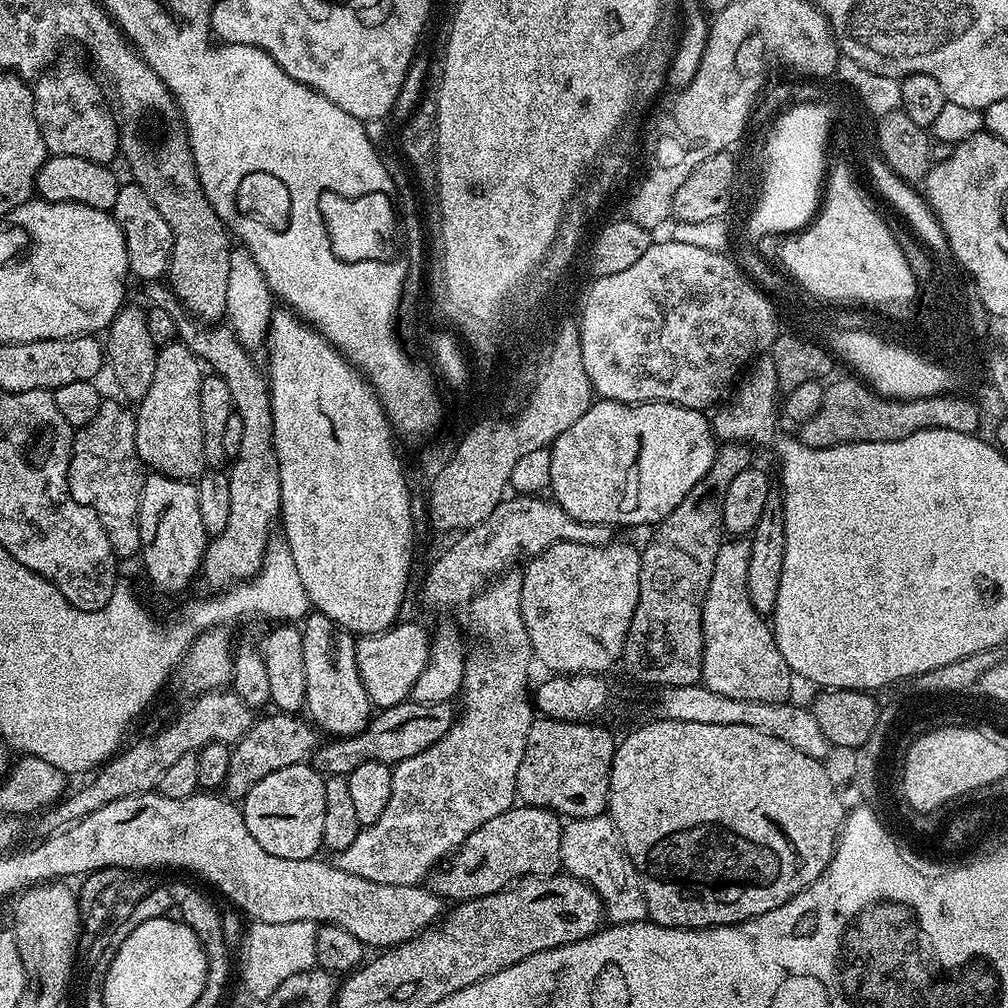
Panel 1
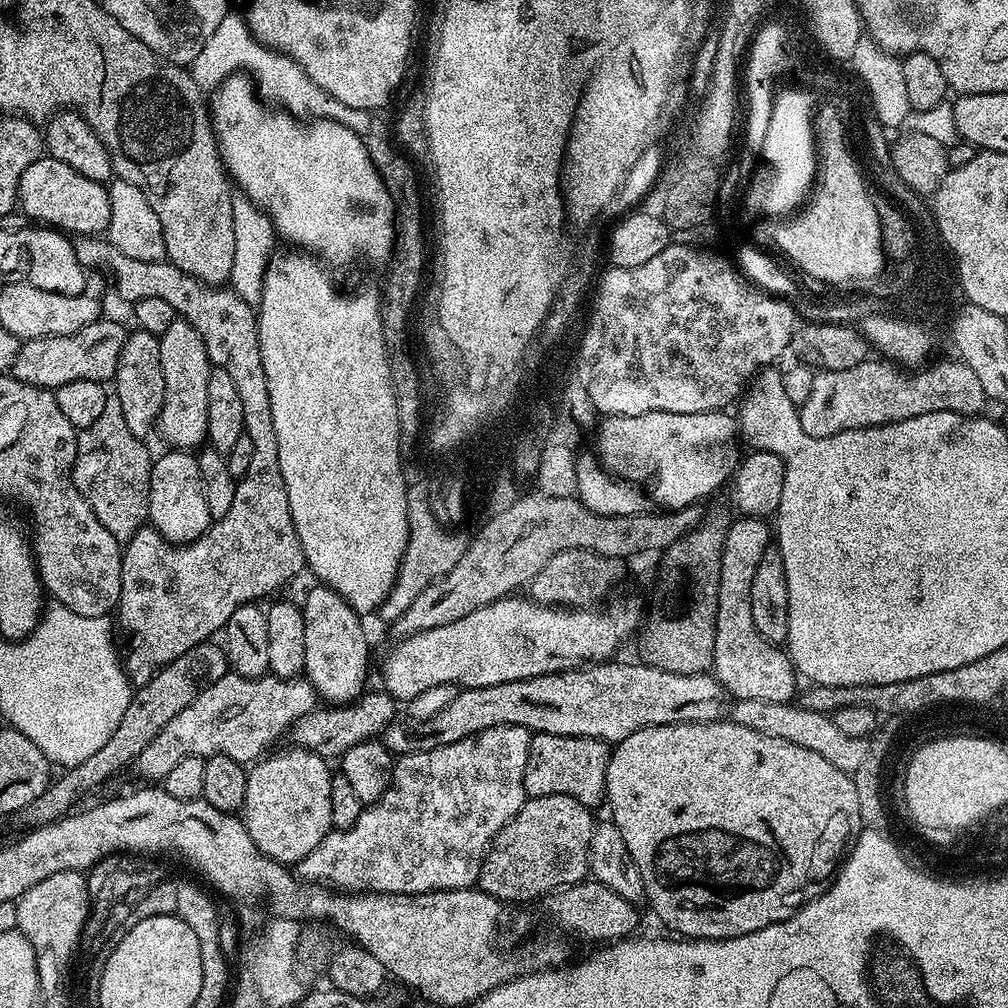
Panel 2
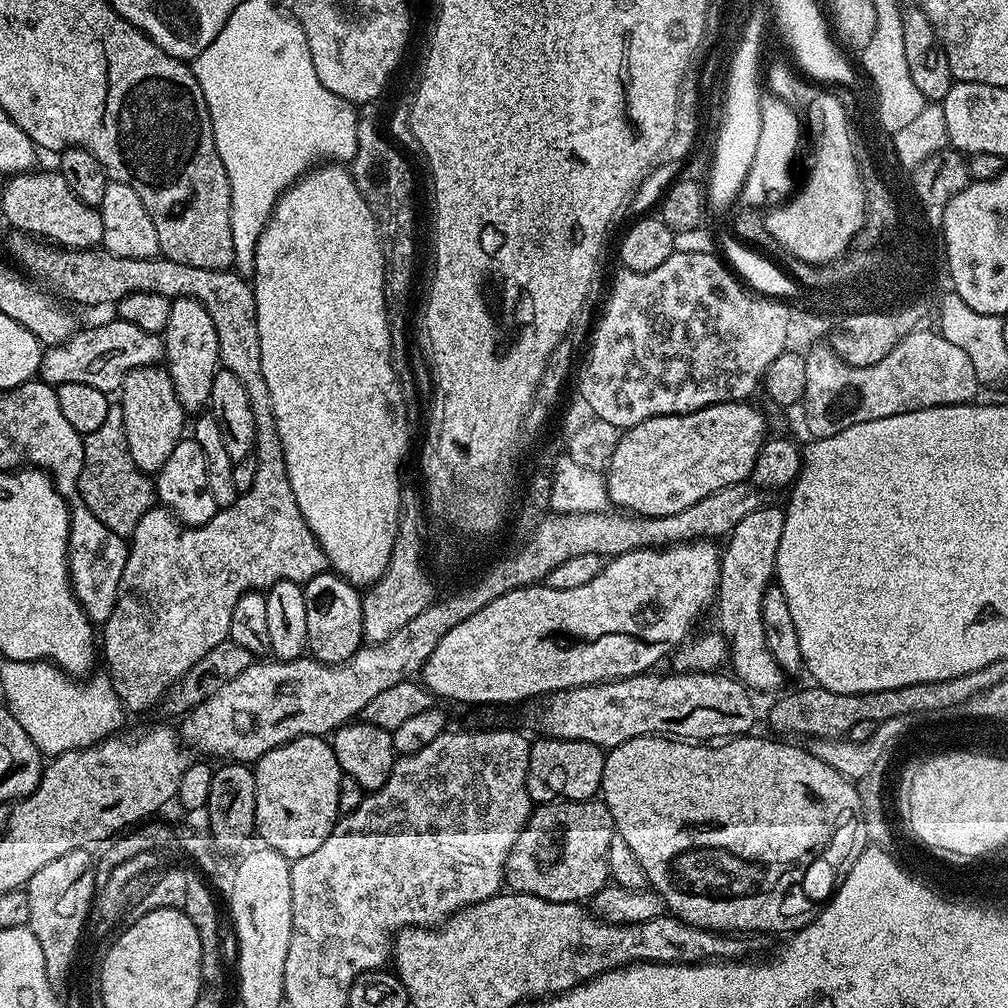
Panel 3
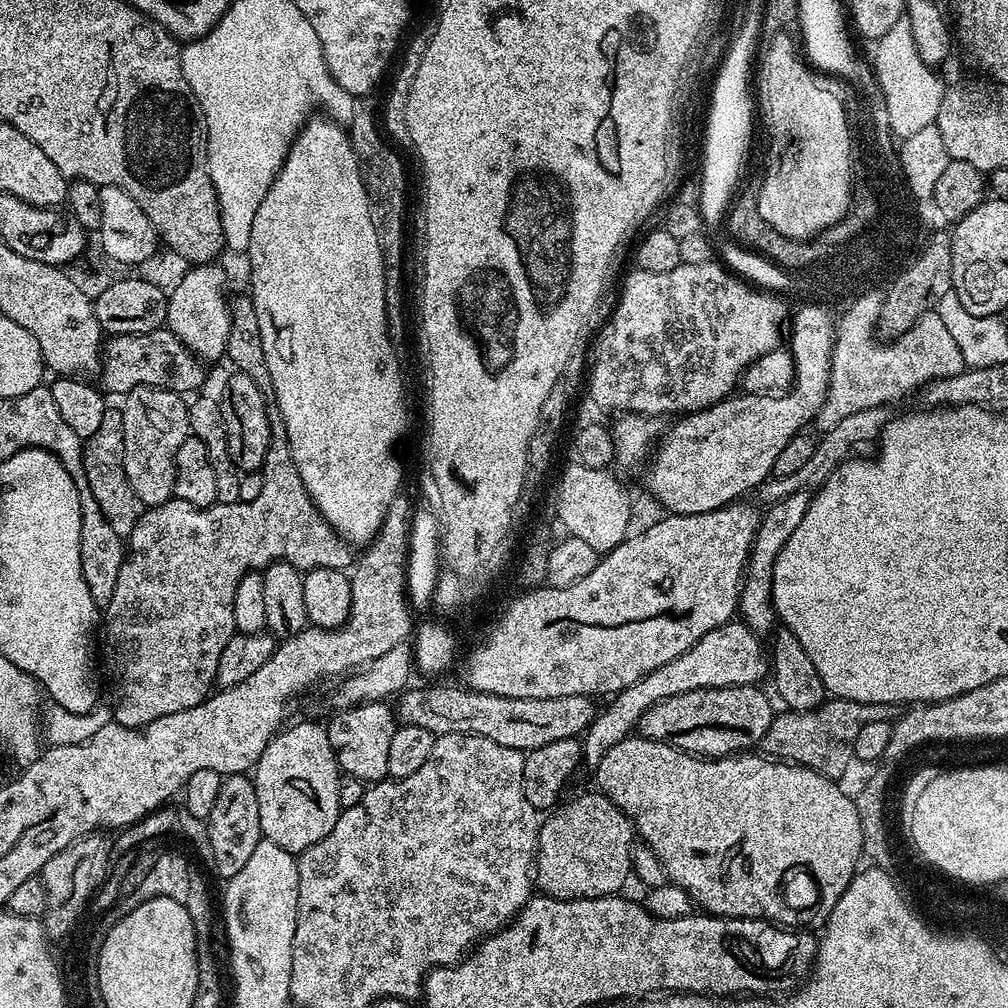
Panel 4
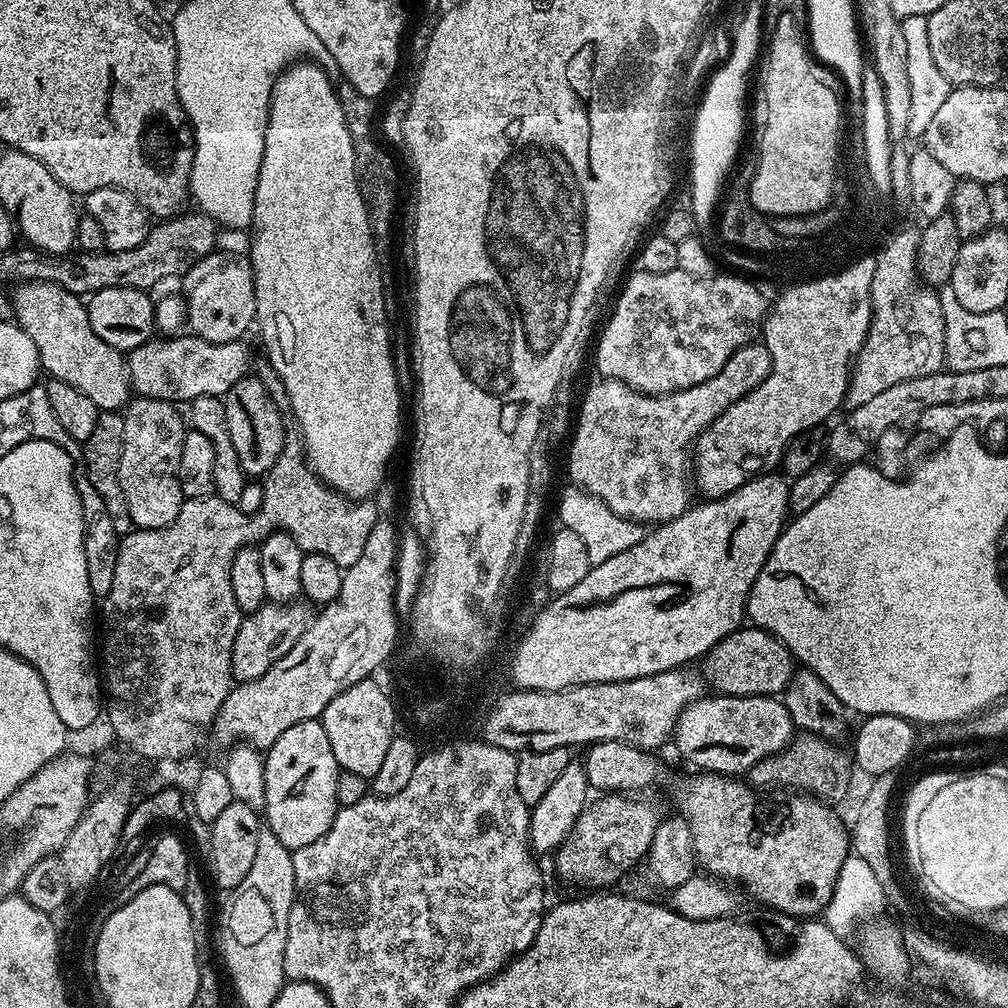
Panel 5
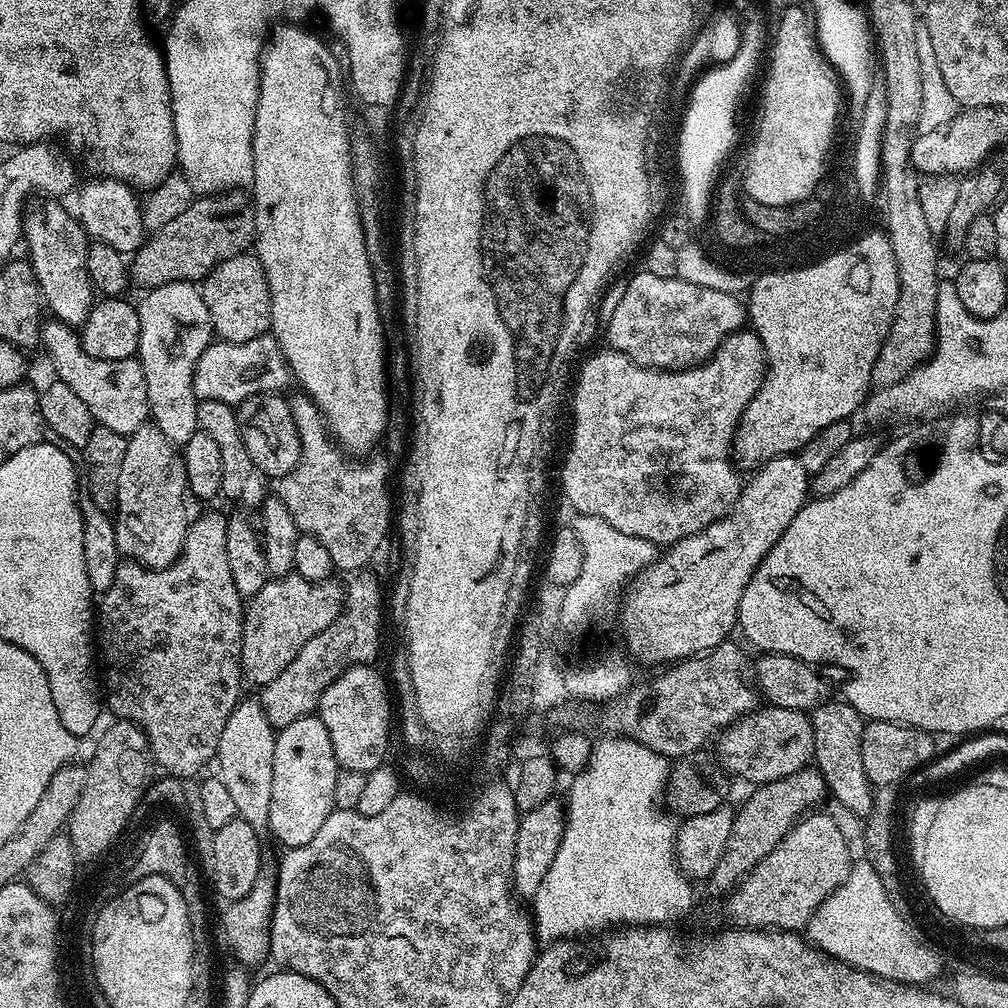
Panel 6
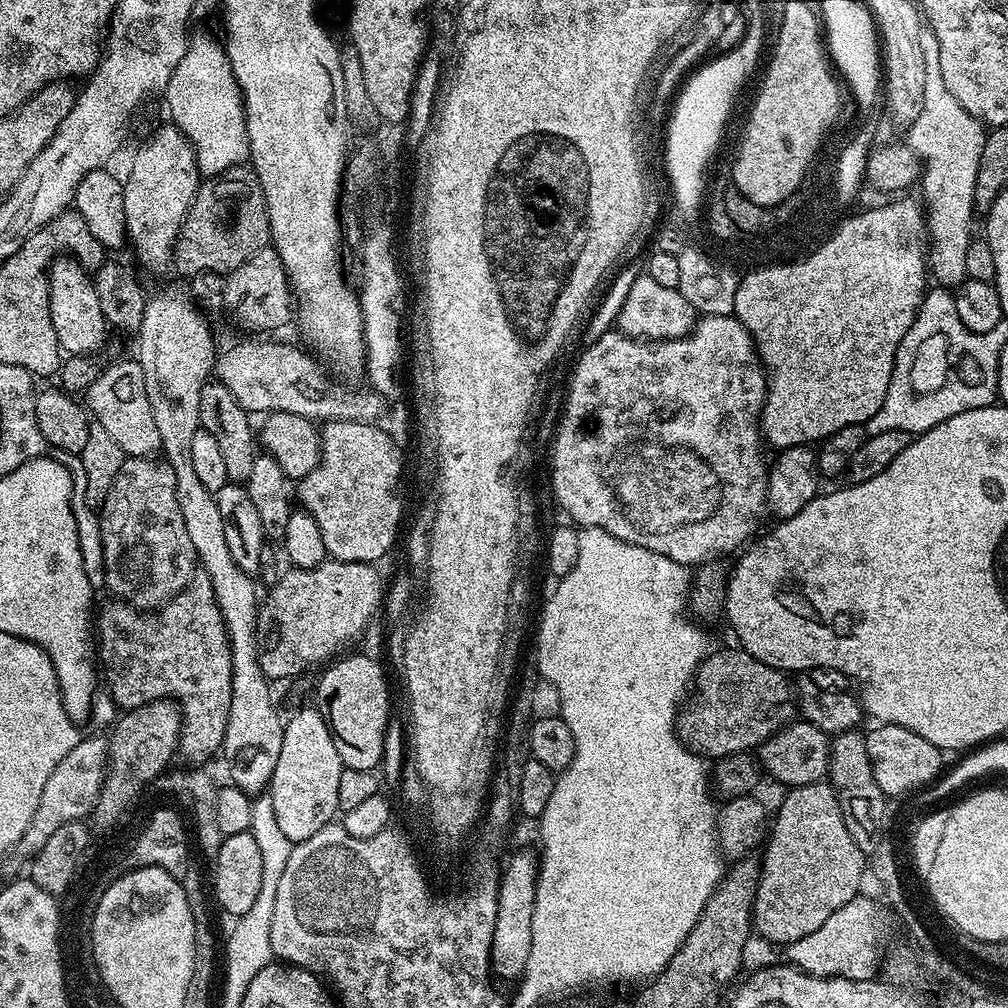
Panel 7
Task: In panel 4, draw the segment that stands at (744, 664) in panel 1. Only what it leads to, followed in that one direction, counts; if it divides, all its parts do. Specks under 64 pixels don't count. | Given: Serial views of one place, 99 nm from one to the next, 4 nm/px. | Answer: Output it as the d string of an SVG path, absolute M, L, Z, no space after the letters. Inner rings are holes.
M799 492L790 494L786 498L782 498L782 502L774 502L763 509L760 525L748 555L748 565L744 568L744 581L740 584L740 603L738 605L739 619L750 631L755 632L761 638L767 637L773 631L778 620L776 607L772 605L774 562L778 558L778 554L782 554L782 546L786 546L786 542L790 542L790 534L794 534L794 530L798 530L798 525L806 516L809 499L808 492Z

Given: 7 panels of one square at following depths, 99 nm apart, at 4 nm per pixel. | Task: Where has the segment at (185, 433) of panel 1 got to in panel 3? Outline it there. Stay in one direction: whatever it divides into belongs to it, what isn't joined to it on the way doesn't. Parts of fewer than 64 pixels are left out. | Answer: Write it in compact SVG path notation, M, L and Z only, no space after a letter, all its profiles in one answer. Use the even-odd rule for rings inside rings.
M177 296L170 306L170 319L163 330L164 360L168 377L172 379L174 394L185 413L196 414L212 399L212 387L221 367L218 350L218 330L206 314L206 306L189 296Z

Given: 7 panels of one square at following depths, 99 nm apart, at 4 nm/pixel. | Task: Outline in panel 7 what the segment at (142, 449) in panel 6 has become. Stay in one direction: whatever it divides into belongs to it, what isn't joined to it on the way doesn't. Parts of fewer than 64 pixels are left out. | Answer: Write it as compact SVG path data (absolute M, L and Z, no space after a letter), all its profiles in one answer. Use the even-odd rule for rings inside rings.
M128 456L122 462L122 470L118 470L118 478L114 478L114 486L110 486L110 494L106 494L103 504L98 509L100 525L102 526L102 552L104 554L104 588L112 591L115 599L123 600L125 604L141 610L155 610L175 598L178 593L192 581L198 571L196 551L190 542L190 534L186 534L186 522L182 522L182 510L176 497L176 475L172 467L163 459L152 456Z

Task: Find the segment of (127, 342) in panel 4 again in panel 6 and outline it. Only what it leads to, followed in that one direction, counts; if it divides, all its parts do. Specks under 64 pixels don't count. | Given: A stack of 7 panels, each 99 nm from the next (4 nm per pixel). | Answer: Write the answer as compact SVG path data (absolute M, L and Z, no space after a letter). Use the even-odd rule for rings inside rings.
M271 334L250 338L250 342L212 342L196 362L193 372L197 401L217 400L239 406L246 398L261 394L280 394L289 380L288 363Z

